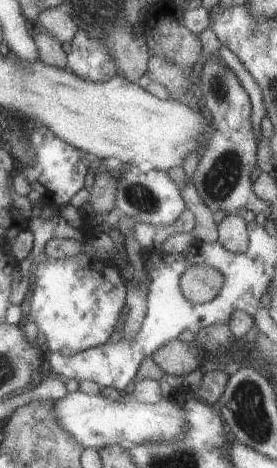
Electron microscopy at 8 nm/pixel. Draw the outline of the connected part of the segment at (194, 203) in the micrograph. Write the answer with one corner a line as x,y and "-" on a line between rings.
186,183
180,190
184,205
193,213
195,226
190,230
192,236
202,243
212,243
218,240
218,225
213,221
213,212
201,200
195,187

